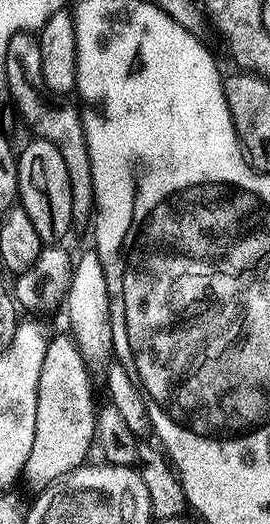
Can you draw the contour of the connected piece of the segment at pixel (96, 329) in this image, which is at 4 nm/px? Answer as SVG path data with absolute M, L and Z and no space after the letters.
M95 256L80 257L73 265L71 284L65 297L64 311L68 316L69 333L79 350L80 356L93 379L107 377L112 364L115 348L113 346L112 315L109 310L109 287L106 286L105 271L101 260Z

